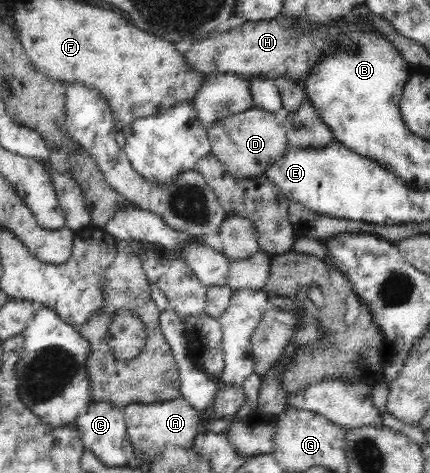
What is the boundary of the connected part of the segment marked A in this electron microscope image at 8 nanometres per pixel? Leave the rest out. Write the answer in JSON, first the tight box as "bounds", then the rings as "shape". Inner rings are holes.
{"bounds":[123,396,200,457],"shape":[[[180,396],[171,401],[160,401],[152,404],[129,404],[123,408],[126,433],[134,447],[136,457],[155,457],[165,446],[176,445],[189,449],[200,426],[199,412]]]}

